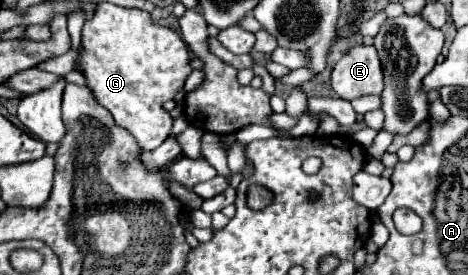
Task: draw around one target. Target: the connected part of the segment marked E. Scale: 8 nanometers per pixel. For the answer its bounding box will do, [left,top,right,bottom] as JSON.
[332,45,382,101]

